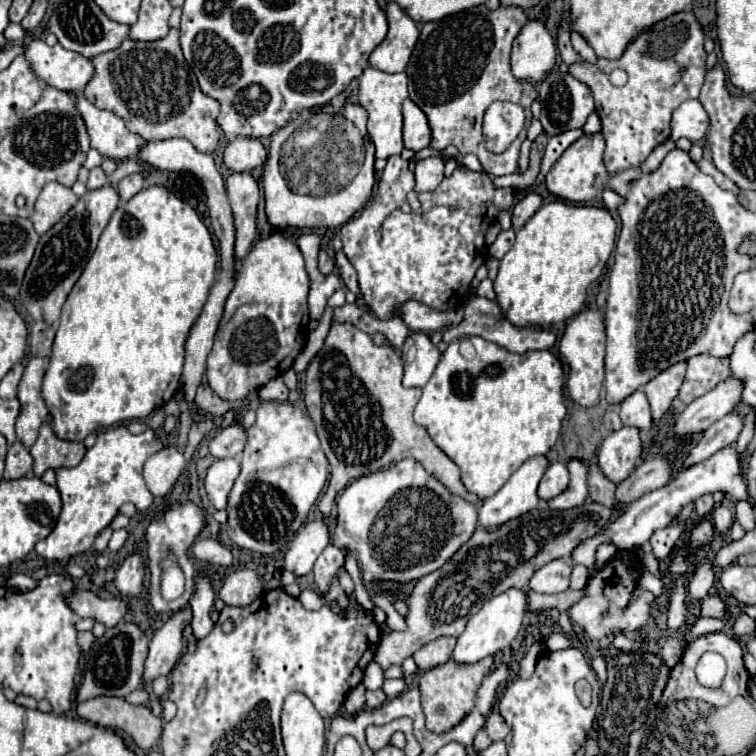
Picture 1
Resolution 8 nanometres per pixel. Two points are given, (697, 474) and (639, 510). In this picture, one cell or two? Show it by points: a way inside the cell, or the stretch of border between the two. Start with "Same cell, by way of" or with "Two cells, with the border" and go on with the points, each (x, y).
Same cell, by way of (639, 509)

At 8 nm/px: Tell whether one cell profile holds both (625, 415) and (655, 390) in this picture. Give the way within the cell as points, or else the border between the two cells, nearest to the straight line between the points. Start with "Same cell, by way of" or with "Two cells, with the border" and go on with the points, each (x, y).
Two cells, with the border (641, 388), (641, 390), (646, 394), (648, 401), (650, 402), (651, 416), (653, 417), (653, 422), (655, 423)

